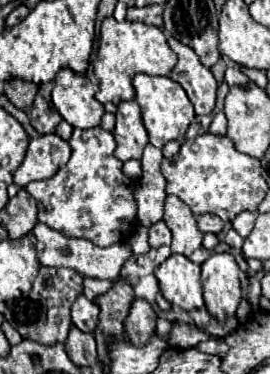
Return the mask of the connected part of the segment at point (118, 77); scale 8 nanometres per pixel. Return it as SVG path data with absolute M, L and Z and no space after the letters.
M106 17L102 27L100 27L100 43L98 43L98 55L96 61L92 63L94 75L98 77L100 93L96 99L100 103L122 103L122 101L132 101L136 91L132 85L132 79L136 73L146 73L146 75L168 75L174 65L176 65L176 55L168 47L166 37L162 29L144 25L144 23L130 23L122 21L118 23L114 17Z

